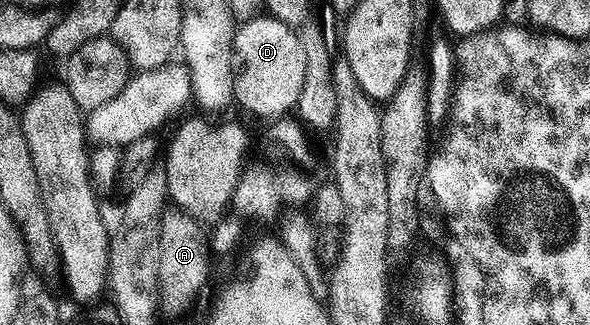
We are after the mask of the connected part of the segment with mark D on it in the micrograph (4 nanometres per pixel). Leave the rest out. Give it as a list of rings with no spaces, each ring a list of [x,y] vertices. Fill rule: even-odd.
[[[269,16],[241,23],[234,32],[234,102],[258,118],[278,120],[295,109],[304,88],[306,57],[299,31]]]

